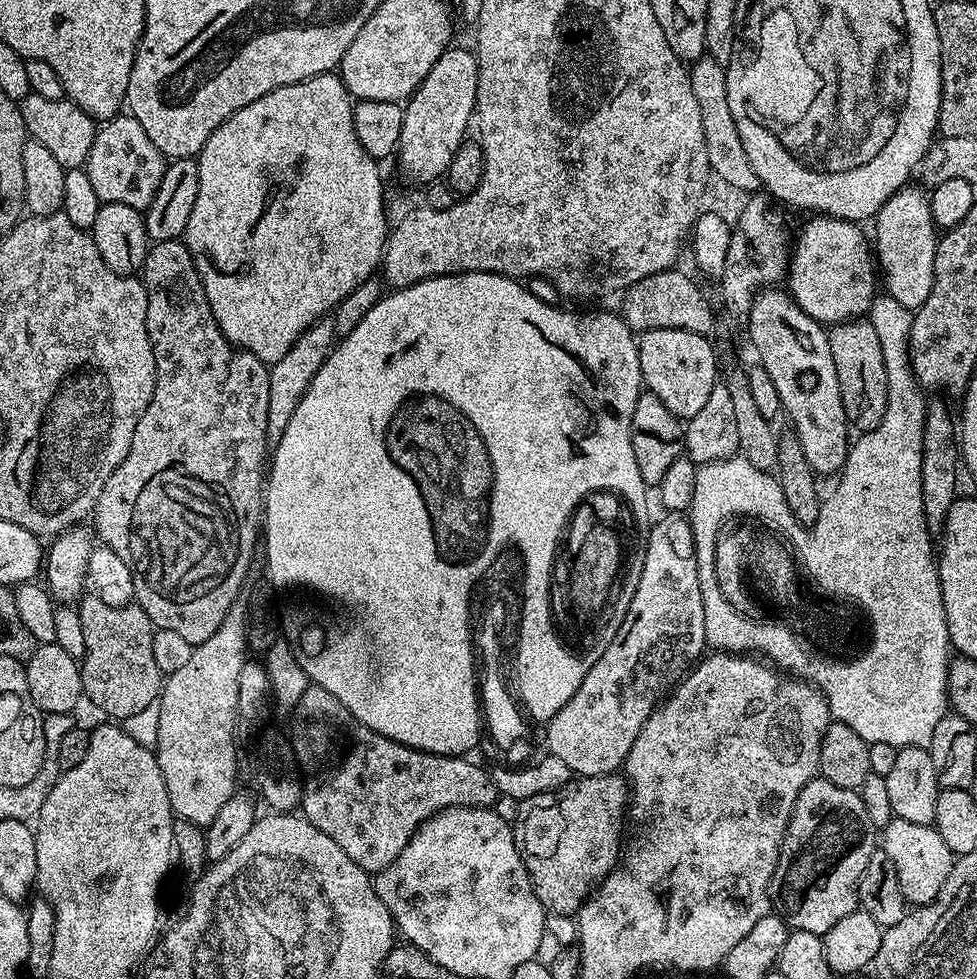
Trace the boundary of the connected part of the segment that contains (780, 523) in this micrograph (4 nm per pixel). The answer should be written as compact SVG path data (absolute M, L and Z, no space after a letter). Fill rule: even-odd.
M887 294L877 295L872 302L872 308L868 311L866 319L872 323L878 333L878 342L882 345L882 362L886 362L886 414L882 414L882 422L878 422L874 430L861 432L851 441L848 461L845 462L838 476L840 481L829 496L827 493L823 497L818 518L810 527L799 524L794 514L790 514L790 506L786 506L786 498L780 489L779 479L771 471L756 468L741 454L734 455L728 460L710 461L697 467L694 498L686 511L686 519L692 526L692 537L696 547L698 582L702 586L702 614L706 614L706 645L709 649L733 654L759 654L781 672L798 680L807 680L809 684L815 684L816 689L826 698L829 717L835 723L850 726L850 730L854 730L854 734L858 734L858 738L862 738L868 745L874 742L890 742L890 746L899 749L928 749L934 738L934 726L938 726L938 722L946 715L946 709L949 707L950 641L946 626L946 610L942 602L940 569L937 557L934 555L934 540L929 533L928 523L922 510L922 454L924 453L925 412L928 404L926 399L924 400L925 389L916 381L910 362L908 343L913 315L912 310L902 306ZM814 583L823 592L820 612L812 612L809 605Z

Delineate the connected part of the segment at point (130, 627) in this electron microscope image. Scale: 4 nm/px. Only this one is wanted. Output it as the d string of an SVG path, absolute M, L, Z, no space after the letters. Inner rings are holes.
M88 594L79 601L78 611L84 639L84 658L79 661L80 677L87 703L89 700L94 707L101 708L108 715L105 717L116 722L122 722L130 718L130 714L139 714L146 710L146 706L157 703L162 687L162 672L160 676L160 664L156 661L157 633L146 610L142 610L135 602L108 606L95 594Z

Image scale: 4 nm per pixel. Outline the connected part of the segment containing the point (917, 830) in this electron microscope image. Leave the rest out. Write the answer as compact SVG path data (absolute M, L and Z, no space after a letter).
M893 818L882 830L882 851L894 864L894 870L898 870L898 882L909 905L933 903L943 892L954 863L954 854L950 846L942 842L942 834L938 834L935 826Z

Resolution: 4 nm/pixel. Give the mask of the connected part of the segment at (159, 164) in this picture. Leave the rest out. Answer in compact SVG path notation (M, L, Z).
M121 114L97 127L86 171L90 186L94 186L94 194L98 194L101 202L122 202L125 206L147 210L154 194L158 194L158 182L162 182L165 167L166 157L150 142L146 130L142 130L132 115Z

